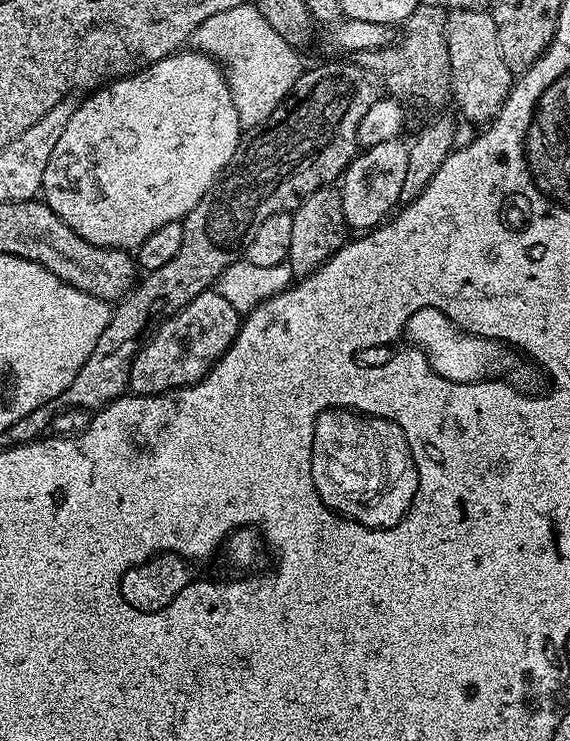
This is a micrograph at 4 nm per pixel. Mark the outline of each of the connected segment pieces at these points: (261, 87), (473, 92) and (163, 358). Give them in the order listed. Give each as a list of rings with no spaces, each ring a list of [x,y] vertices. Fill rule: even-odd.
[[[252,2],[206,18],[194,30],[190,44],[195,51],[211,56],[220,65],[234,98],[234,110],[238,110],[238,122],[244,130],[257,128],[274,114],[276,107],[292,93],[302,71],[301,53],[272,29]]]
[[[457,8],[447,13],[443,23],[452,71],[452,100],[472,124],[487,126],[506,102],[514,74],[498,50],[498,30],[494,30],[491,11],[483,8]]]
[[[214,290],[198,294],[194,302],[190,302],[173,316],[167,317],[147,337],[144,347],[137,352],[130,366],[129,389],[137,396],[153,396],[159,392],[169,392],[172,388],[185,388],[188,384],[196,384],[216,365],[216,361],[224,355],[224,351],[236,341],[241,319],[241,313],[236,312],[234,306],[230,306],[230,302],[222,298],[222,294]]]

